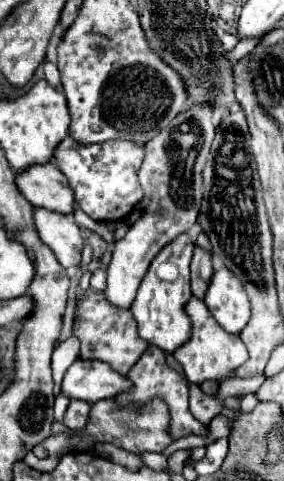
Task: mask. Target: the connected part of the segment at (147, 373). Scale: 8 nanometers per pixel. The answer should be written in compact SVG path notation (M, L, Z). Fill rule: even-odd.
M150 346L138 358L138 362L126 374L126 378L132 378L132 390L128 390L128 394L118 394L114 398L118 404L122 404L122 406L144 404L144 402L150 402L152 398L160 396L168 404L168 410L170 410L170 426L168 426L170 438L180 440L180 438L190 436L190 434L196 434L196 436L206 436L208 434L208 426L202 424L200 420L196 420L192 416L190 408L188 408L188 382L186 382L186 378L166 364L166 358L164 358L162 350L156 350L156 346Z

